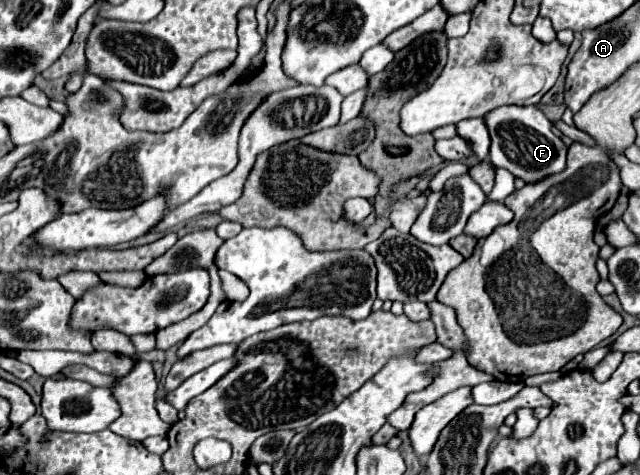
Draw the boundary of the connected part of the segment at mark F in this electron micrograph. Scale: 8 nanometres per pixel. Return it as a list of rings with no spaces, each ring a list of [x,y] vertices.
[[[502,106],[486,114],[486,126],[490,130],[490,162],[496,168],[506,168],[526,184],[540,182],[566,168],[568,146],[560,136],[552,132],[552,122],[536,106]]]

